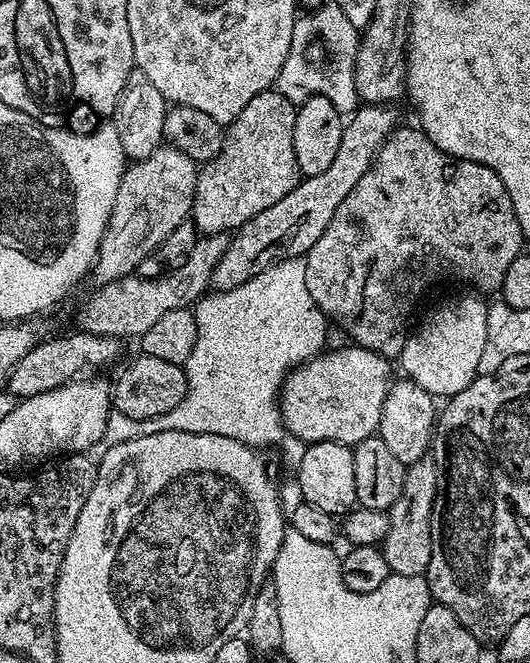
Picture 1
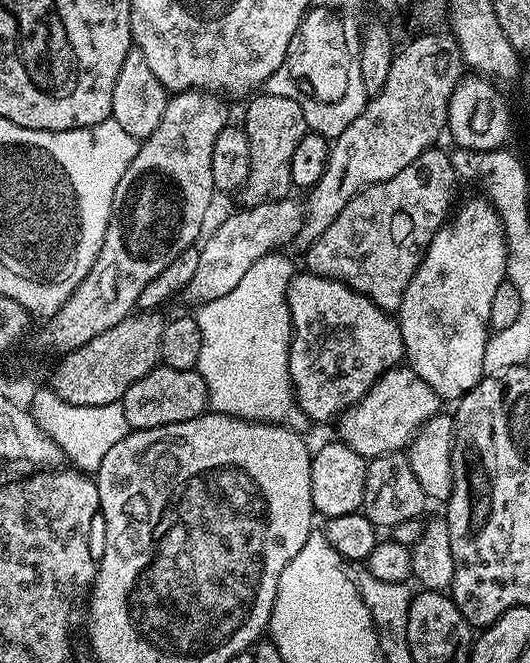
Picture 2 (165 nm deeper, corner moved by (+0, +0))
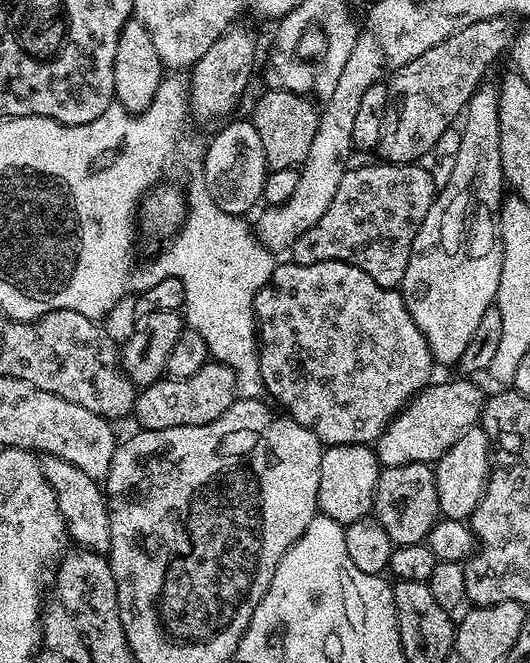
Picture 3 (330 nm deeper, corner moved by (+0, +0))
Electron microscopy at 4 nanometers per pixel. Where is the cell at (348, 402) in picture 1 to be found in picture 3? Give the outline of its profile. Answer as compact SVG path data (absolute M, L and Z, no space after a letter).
M471 379L452 380L449 384L429 383L428 387L423 388L408 405L405 406L392 421L384 427L384 433L374 445L376 459L386 468L402 466L403 464L432 464L440 460L454 442L466 431L473 427L480 419L480 413L484 410L485 393L480 393L480 388L476 384L471 384Z

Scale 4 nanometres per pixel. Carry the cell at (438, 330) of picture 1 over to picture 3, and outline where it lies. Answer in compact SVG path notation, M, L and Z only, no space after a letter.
M485 82L468 99L450 182L439 185L436 201L414 234L410 262L399 287L406 310L422 330L437 365L459 365L462 350L466 350L482 314L493 307L502 277L499 218L506 185L500 153L499 97L499 87Z

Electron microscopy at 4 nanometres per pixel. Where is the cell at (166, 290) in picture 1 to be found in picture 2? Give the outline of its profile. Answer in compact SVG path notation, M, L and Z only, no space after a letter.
M293 198L262 202L253 208L241 207L240 212L232 212L212 233L207 233L200 248L198 270L194 278L190 278L186 289L186 296L193 300L193 305L199 306L206 302L214 302L214 298L222 298L222 294L230 294L246 270L254 266L263 256L271 256L283 244L294 240L304 224L304 209L301 201Z

